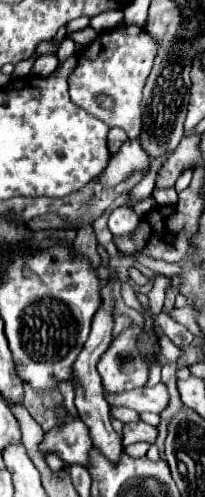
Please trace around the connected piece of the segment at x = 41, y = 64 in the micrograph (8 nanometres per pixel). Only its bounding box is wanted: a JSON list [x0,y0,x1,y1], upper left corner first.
[35,54,58,77]

